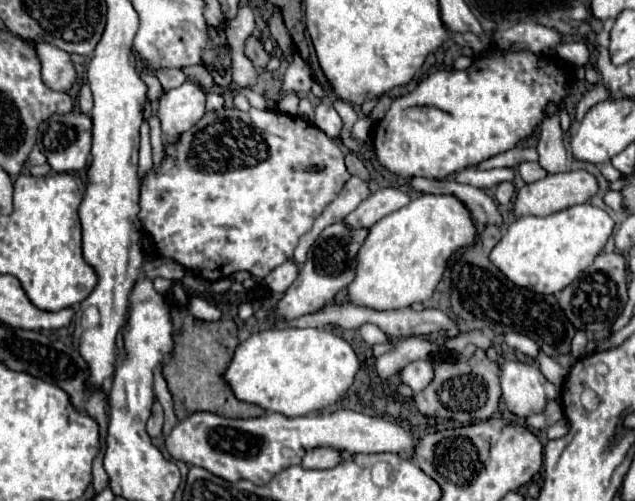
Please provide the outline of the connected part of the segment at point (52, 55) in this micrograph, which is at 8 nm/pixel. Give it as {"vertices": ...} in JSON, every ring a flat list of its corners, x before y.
{"vertices":[[33,42,33,46,41,60,43,82,51,90,67,92,75,82,75,68,69,54,55,46,47,46,47,42]]}

